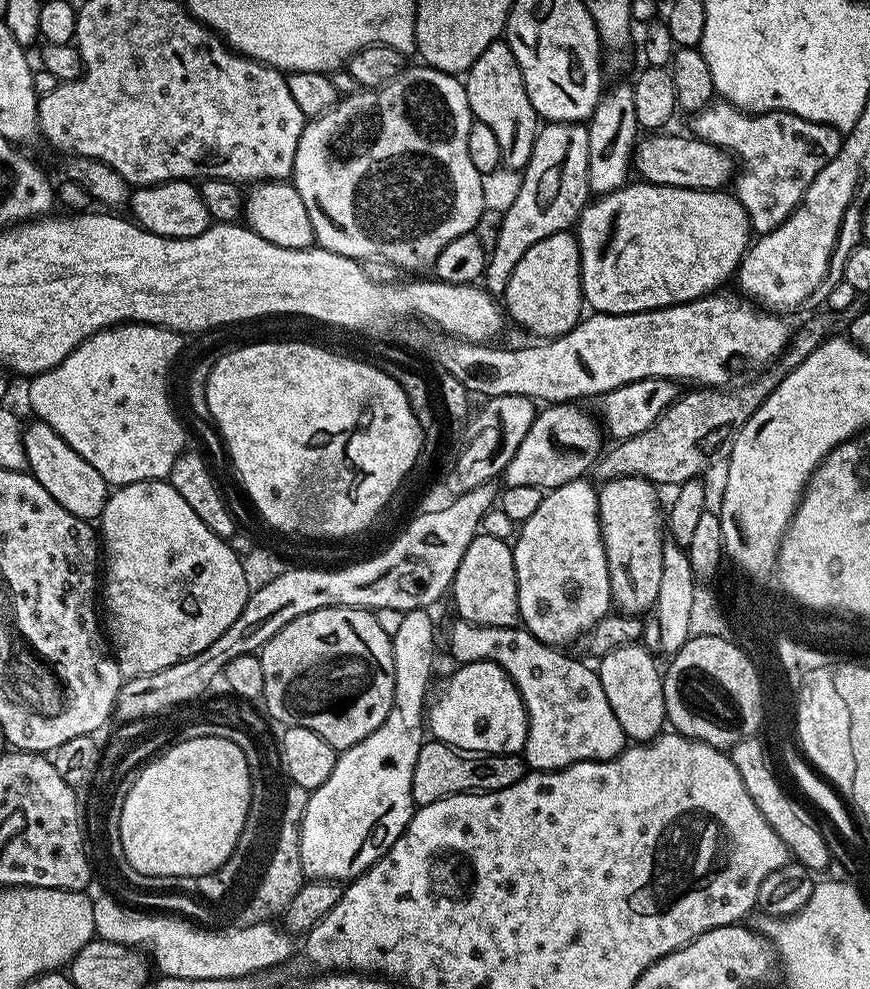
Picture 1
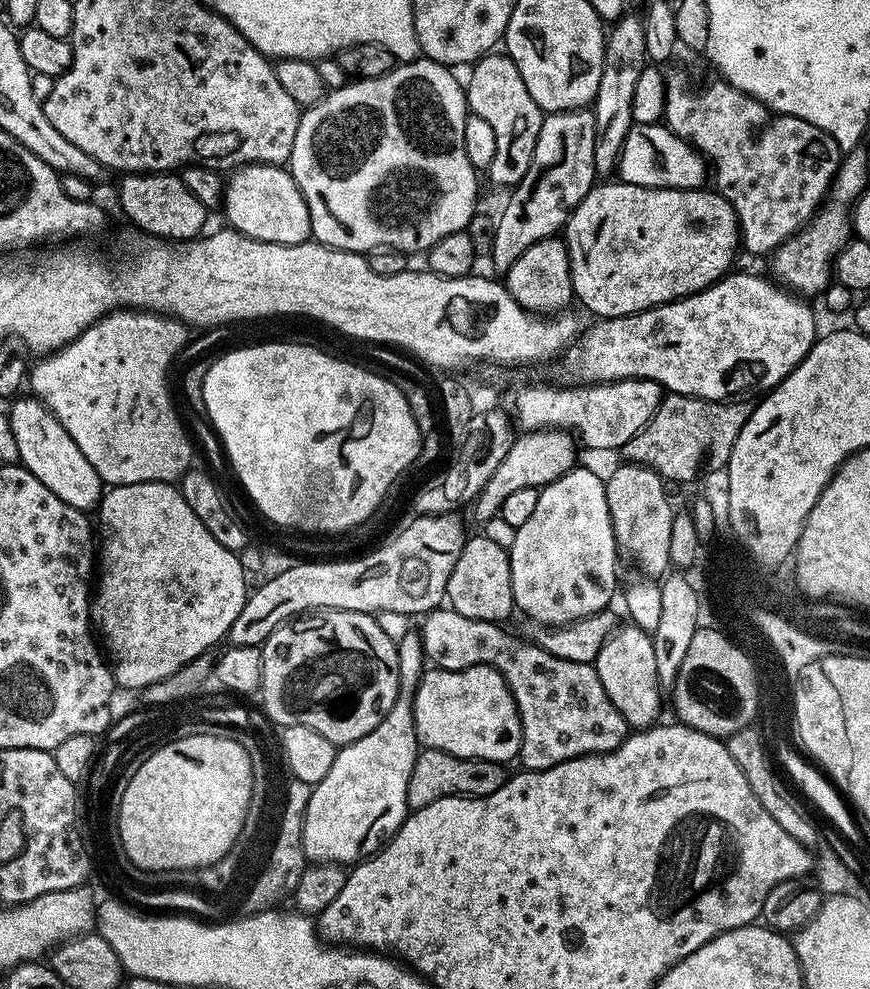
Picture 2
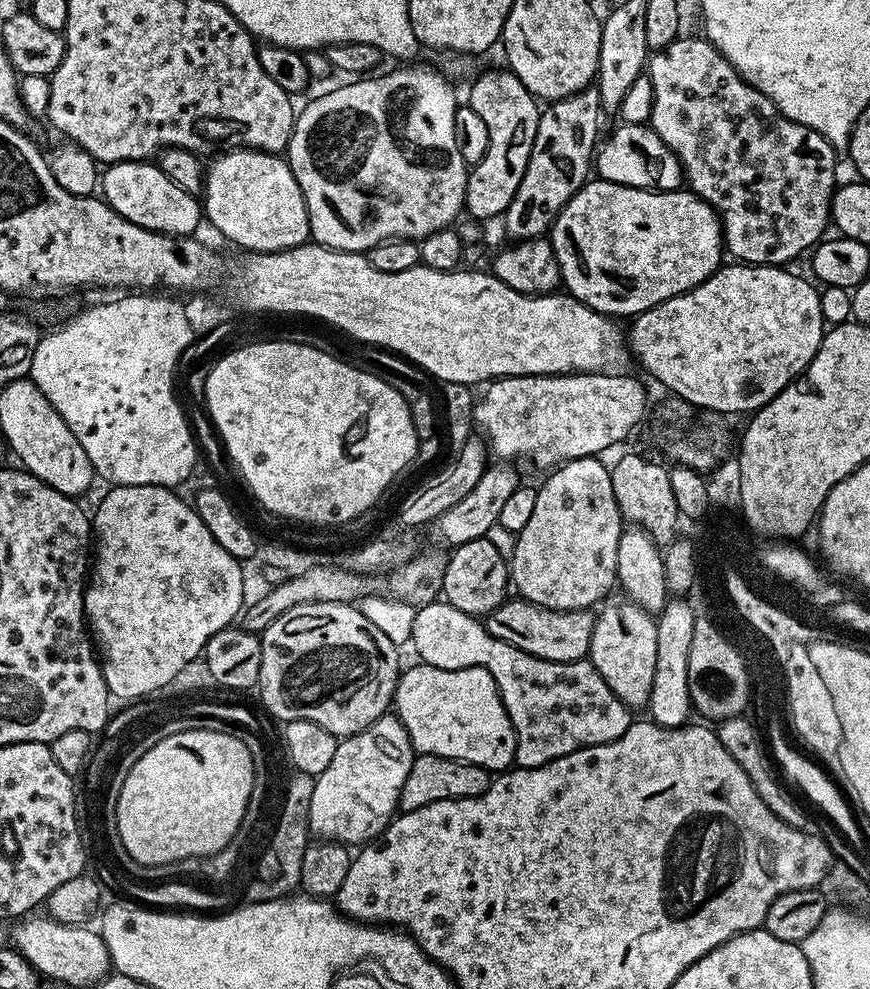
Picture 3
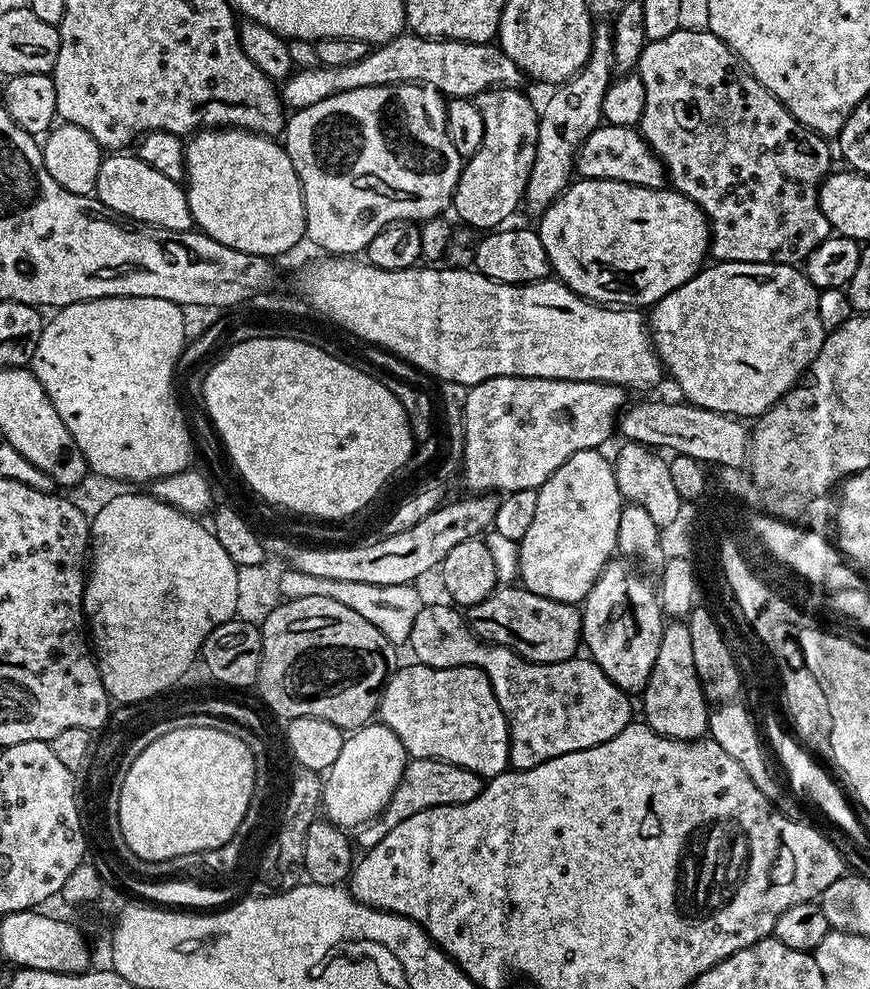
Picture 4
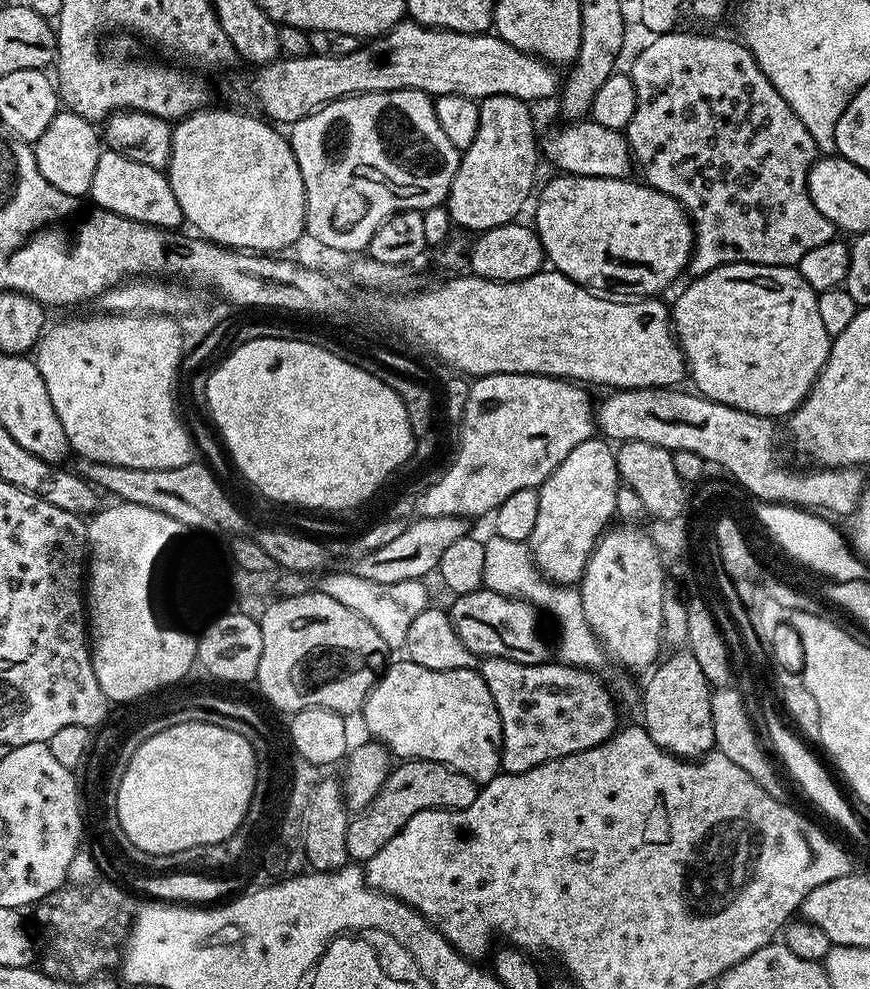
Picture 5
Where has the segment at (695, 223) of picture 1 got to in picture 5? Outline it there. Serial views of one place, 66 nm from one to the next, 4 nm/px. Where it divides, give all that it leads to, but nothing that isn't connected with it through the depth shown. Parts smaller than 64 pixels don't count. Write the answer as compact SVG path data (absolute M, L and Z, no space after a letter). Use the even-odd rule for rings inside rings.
M556 174L556 177L545 186L541 187L540 201L536 204L536 221L534 227L537 236L540 237L547 263L555 271L560 272L566 278L570 278L575 284L580 284L584 288L590 288L597 294L615 294L620 298L656 298L664 292L676 279L685 275L688 260L692 257L694 247L694 233L692 230L692 221L688 219L687 212L677 200L662 194L658 190L648 187L647 184L639 179L625 178L598 178L597 176L569 176L567 174Z

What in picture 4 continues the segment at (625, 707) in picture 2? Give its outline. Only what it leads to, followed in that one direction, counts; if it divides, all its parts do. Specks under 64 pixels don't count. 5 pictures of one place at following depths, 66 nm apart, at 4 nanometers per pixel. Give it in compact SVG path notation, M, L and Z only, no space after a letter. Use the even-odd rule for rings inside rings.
M613 558L582 602L582 640L586 652L588 648L587 655L614 686L629 694L643 693L666 627L657 589L648 585L647 575L639 576L636 570L635 563Z

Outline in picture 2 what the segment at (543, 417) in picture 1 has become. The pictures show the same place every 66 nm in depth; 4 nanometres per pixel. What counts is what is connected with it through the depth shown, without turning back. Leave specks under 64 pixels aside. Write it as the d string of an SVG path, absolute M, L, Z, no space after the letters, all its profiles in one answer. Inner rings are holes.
M540 428L536 432L517 435L506 458L502 458L498 470L494 470L490 482L486 482L486 486L472 501L470 511L473 518L477 522L493 520L495 516L499 516L502 502L506 502L506 497L514 494L514 490L542 489L550 482L562 478L562 474L577 467L576 448L578 449L578 444L573 433L565 432L563 428Z

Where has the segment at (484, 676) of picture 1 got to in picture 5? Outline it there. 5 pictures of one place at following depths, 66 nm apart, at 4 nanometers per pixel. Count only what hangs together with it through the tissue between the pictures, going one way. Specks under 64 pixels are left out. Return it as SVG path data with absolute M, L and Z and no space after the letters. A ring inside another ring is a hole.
M401 658L397 664L389 663L366 698L363 716L364 724L372 735L369 737L382 742L389 753L393 757L400 756L396 758L401 761L433 760L466 774L480 786L489 784L501 771L502 722L498 706L494 706L490 686L486 686L476 668L430 670L407 658Z

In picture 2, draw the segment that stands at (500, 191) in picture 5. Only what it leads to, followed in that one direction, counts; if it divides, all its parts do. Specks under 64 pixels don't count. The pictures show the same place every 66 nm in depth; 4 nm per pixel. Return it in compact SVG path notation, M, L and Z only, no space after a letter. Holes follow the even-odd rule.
M489 54L471 65L472 72L466 76L466 95L469 113L482 118L494 129L494 162L486 169L494 183L505 190L519 184L530 170L530 158L534 158L534 142L538 142L538 130L542 130L545 113L540 111L538 102L530 98L518 66L506 54Z

